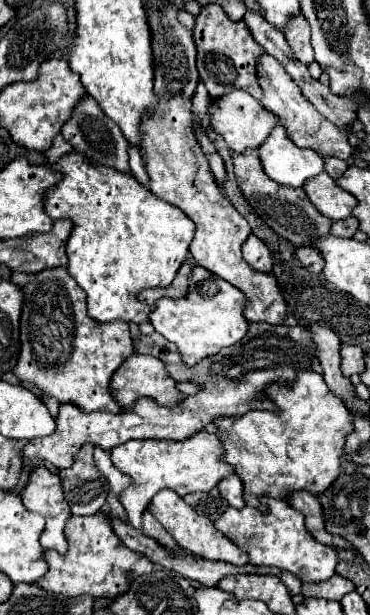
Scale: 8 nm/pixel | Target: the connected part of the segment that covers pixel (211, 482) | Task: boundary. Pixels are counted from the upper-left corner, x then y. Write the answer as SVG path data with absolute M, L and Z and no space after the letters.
M199 431L191 435L185 441L157 441L157 439L133 439L123 445L117 445L111 449L111 461L113 465L125 473L131 475L131 485L119 493L119 501L127 511L129 523L135 529L143 527L141 515L151 501L155 493L169 487L179 497L191 493L191 491L211 491L221 477L227 477L233 473L233 467L221 459L223 447L215 433Z

